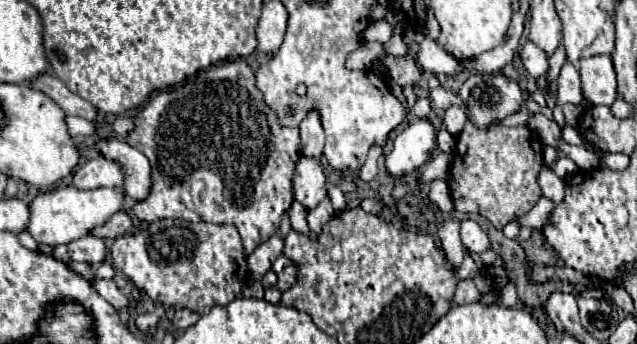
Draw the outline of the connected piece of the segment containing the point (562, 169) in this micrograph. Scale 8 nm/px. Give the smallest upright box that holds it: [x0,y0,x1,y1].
[555,156,577,178]

